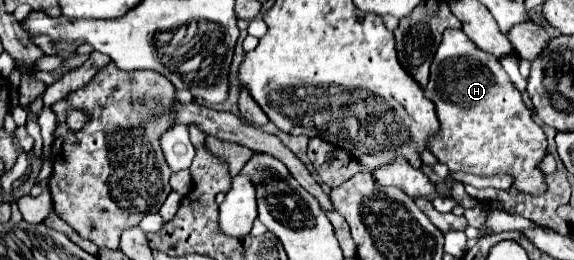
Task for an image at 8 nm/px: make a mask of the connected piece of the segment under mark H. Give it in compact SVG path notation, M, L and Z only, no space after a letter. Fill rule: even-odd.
M445 30L443 40L431 62L431 76L425 88L425 96L437 108L439 132L427 138L425 148L451 172L467 172L475 176L495 176L495 174L511 174L515 176L513 186L521 188L529 194L545 192L545 174L537 168L539 160L547 150L547 138L543 128L533 120L531 112L523 104L521 92L513 86L509 76L505 74L501 62L487 52L481 52L463 30Z

